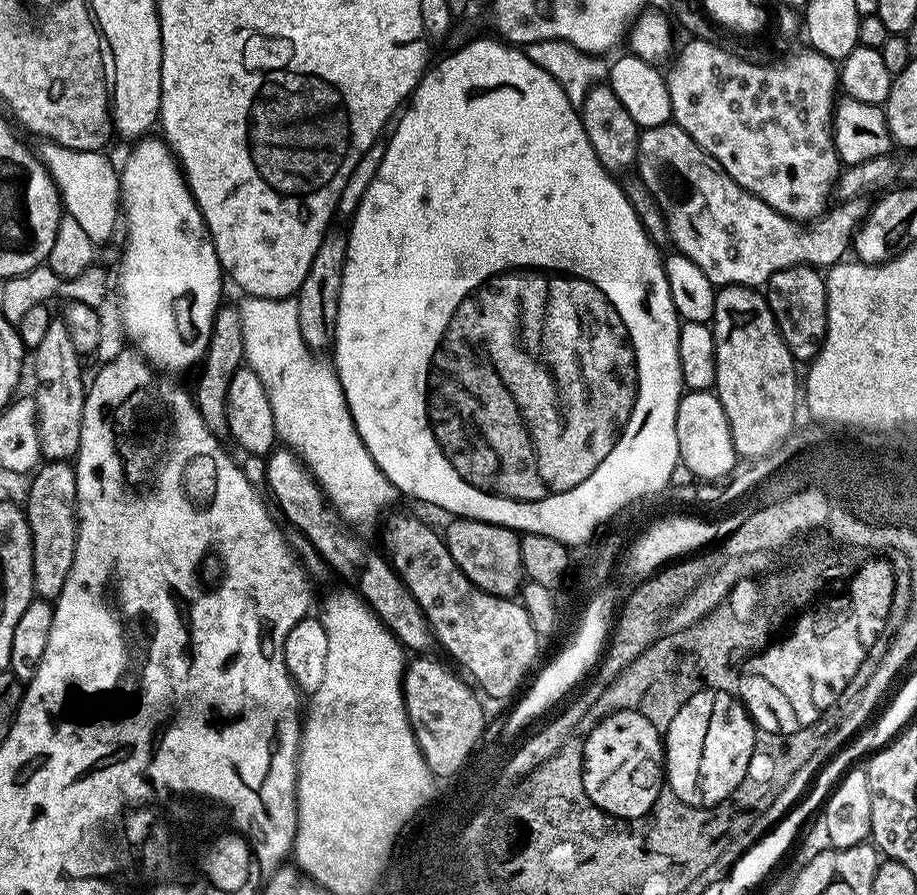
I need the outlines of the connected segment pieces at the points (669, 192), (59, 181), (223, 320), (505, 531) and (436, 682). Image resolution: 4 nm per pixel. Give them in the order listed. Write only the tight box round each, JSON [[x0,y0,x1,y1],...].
[[634,122,870,286],[38,142,122,246],[194,306,244,438],[444,517,524,597],[404,658,484,778]]

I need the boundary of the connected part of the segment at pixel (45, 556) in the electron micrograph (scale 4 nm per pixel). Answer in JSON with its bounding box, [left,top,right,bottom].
[26,460,76,602]

